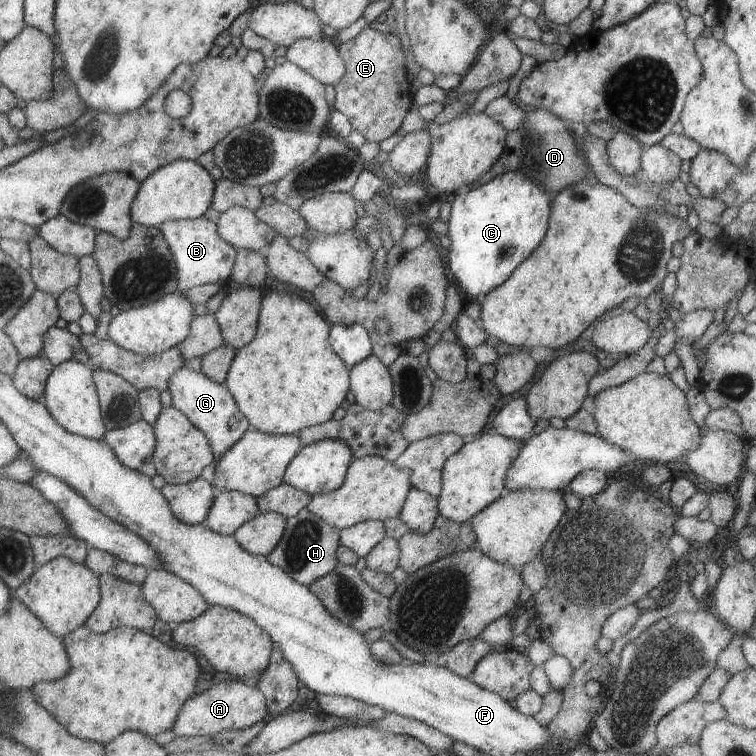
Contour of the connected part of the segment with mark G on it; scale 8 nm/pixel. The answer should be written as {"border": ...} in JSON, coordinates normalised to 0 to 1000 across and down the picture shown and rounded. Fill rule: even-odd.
{"border":[[[237,485],[224,496],[220,515],[224,516],[226,537],[241,545],[276,583],[283,603],[280,614],[327,569],[328,556],[316,545],[306,520],[266,491]]]}

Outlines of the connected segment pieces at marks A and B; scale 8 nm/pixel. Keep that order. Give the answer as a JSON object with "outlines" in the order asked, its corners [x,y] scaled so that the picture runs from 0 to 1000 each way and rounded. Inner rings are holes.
{"outlines":[[[[300,898],[246,923],[225,964],[231,975],[280,974],[290,967],[321,966],[340,952],[353,950],[349,921],[339,907],[325,907],[316,898]]],[[[266,286],[257,290],[218,292],[208,302],[213,306],[233,349],[234,384],[250,384],[255,378],[269,378],[269,376],[295,377],[300,372],[307,358],[312,328],[290,315],[286,294]]]]}

